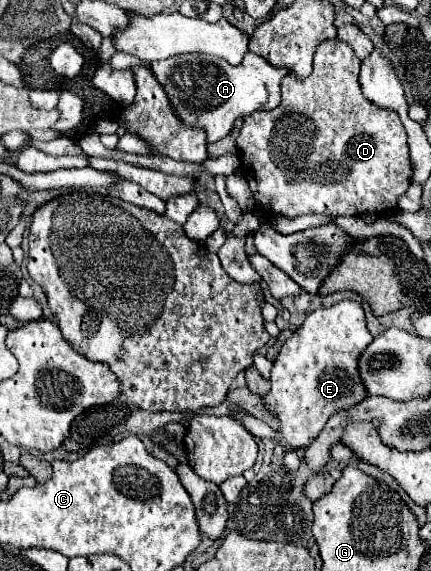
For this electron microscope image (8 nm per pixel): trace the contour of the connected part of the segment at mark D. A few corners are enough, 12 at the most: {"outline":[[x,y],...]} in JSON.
{"outline":[[317,48],[245,116],[241,172],[283,216],[389,214],[411,186],[399,114],[361,60]]}

